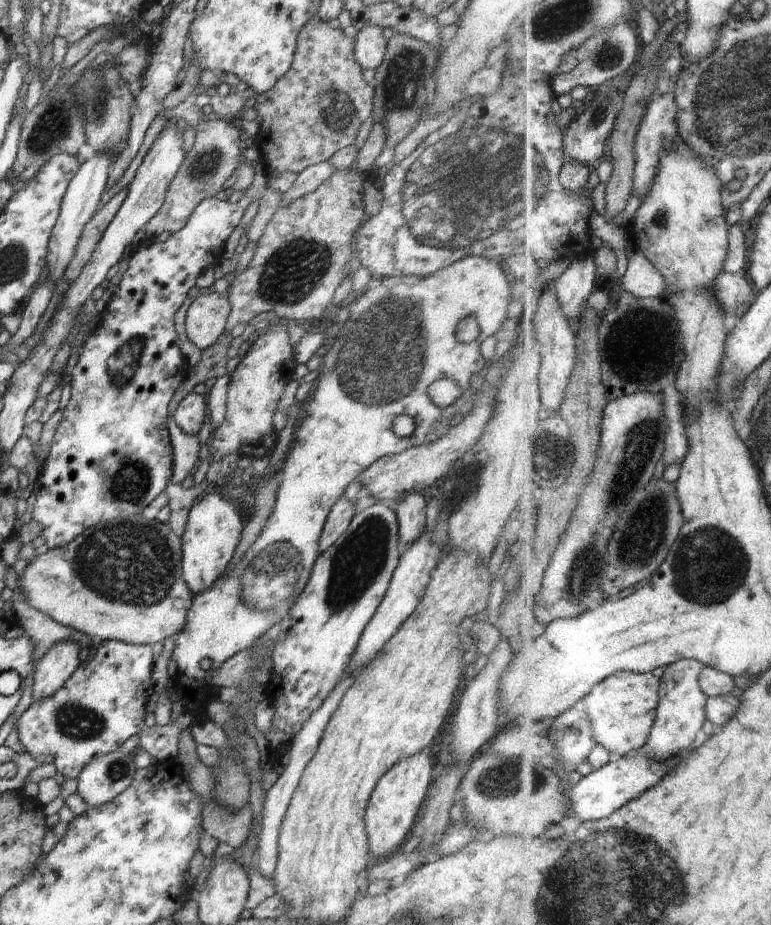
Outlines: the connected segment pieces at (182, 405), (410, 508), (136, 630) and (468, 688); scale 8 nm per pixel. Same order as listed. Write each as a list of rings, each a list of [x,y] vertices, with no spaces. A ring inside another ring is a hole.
[[[187,394],[172,413],[174,422],[184,434],[198,436],[202,424],[208,420],[207,399],[205,394]]]
[[[406,492],[394,504],[402,546],[410,544],[423,533],[427,524],[427,502],[421,492]]]
[[[143,513],[124,517],[118,517],[114,520],[99,522],[90,528],[87,528],[80,536],[77,536],[72,542],[63,547],[48,549],[33,560],[25,569],[22,576],[22,586],[26,592],[26,600],[40,612],[53,618],[62,626],[74,628],[78,632],[86,635],[95,634],[102,640],[122,641],[123,643],[132,643],[135,645],[152,645],[156,642],[163,642],[168,636],[175,638],[177,634],[183,631],[186,626],[186,615],[193,601],[193,594],[189,591],[188,585],[183,579],[183,550],[181,547],[181,537],[179,537],[172,529],[168,522],[163,523],[156,518],[144,518]]]
[[[501,638],[497,647],[487,656],[488,661],[484,668],[478,671],[473,681],[464,683],[463,688],[458,696],[458,707],[454,720],[452,720],[452,728],[450,734],[446,734],[439,747],[439,762],[443,762],[445,766],[454,766],[462,763],[470,762],[477,754],[479,754],[484,746],[498,731],[497,715],[497,698],[499,697],[499,680],[505,668],[510,664],[513,657],[508,639]]]

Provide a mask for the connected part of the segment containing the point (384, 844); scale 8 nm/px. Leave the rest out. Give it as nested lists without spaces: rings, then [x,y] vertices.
[[[422,751],[400,759],[378,780],[370,795],[364,819],[372,860],[387,857],[405,842],[418,811],[423,808],[433,781],[433,771],[430,754]]]

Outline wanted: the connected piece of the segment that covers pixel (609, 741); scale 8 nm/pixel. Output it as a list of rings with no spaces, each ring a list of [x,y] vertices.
[[[620,671],[604,682],[582,702],[589,712],[597,739],[611,750],[613,757],[625,757],[638,750],[646,750],[659,716],[661,679],[652,673]]]

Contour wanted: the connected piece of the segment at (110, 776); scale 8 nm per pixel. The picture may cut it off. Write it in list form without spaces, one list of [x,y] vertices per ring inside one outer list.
[[[119,748],[106,754],[95,756],[88,764],[81,768],[77,776],[77,793],[89,806],[100,806],[114,800],[125,788],[128,788],[133,781],[137,771],[132,752],[126,753]]]

